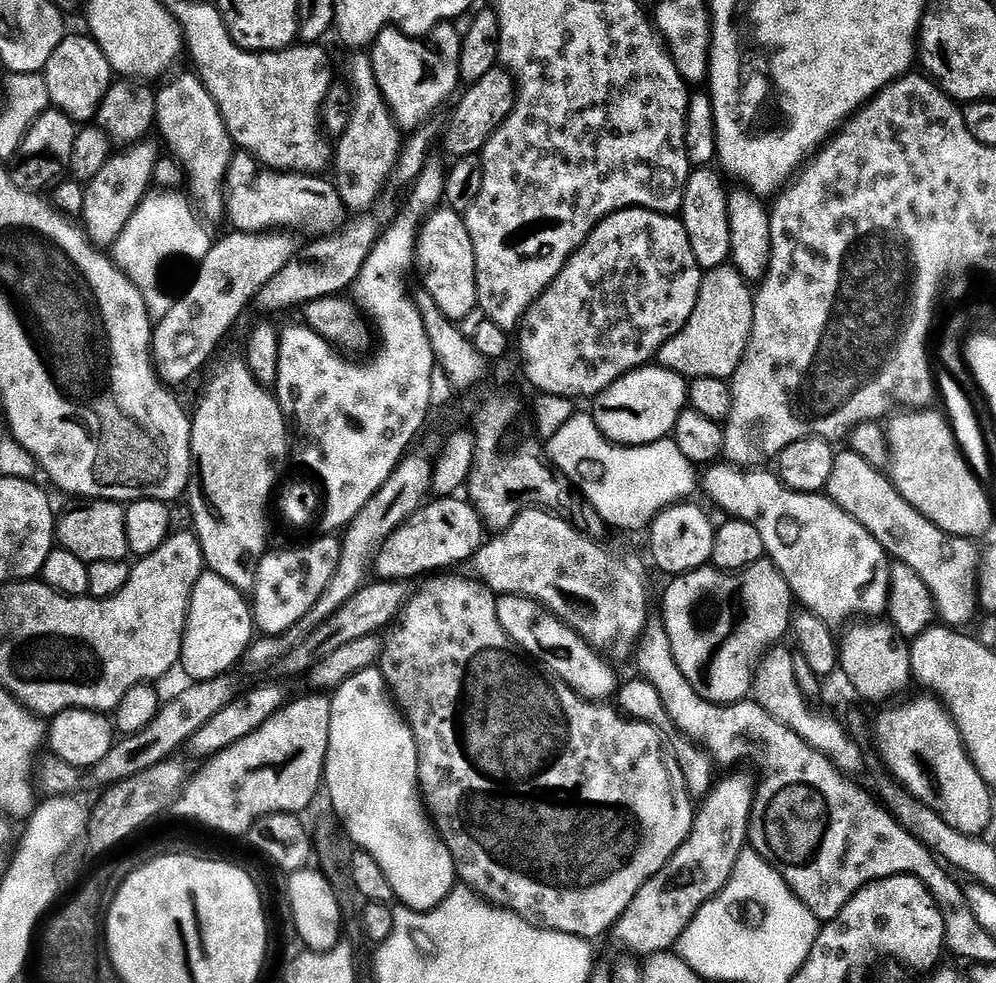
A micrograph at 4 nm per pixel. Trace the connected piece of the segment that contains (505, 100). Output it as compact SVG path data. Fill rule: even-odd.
M497 66L478 78L478 82L467 85L463 89L464 97L457 99L456 113L452 116L452 137L448 140L448 150L454 158L462 156L475 156L483 153L486 142L510 118L510 114L516 108L516 94L518 91L518 80L508 68Z

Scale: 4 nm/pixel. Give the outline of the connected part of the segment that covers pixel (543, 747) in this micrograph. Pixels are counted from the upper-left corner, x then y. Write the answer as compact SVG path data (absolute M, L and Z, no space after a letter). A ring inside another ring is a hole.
M436 574L425 579L425 584L409 600L407 597L403 601L398 619L387 629L388 637L383 637L378 661L388 690L397 708L403 712L404 719L412 727L416 739L420 794L424 806L444 845L452 851L457 877L467 887L475 889L496 907L517 912L522 919L535 924L537 928L551 928L571 936L581 936L589 942L595 941L595 936L602 935L607 928L609 931L615 925L638 890L642 890L650 878L658 875L670 862L670 858L674 858L682 842L686 842L692 833L693 797L689 796L680 771L673 771L670 767L670 753L663 736L654 730L654 726L625 718L615 707L607 708L607 703L586 700L577 694L539 660L509 641L498 618L497 593L482 579L448 575L452 574Z

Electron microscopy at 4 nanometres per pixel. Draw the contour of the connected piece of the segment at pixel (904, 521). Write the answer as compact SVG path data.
M845 450L835 457L833 473L830 474L826 487L826 495L833 500L839 508L850 518L854 518L864 527L873 538L884 547L885 552L893 561L910 566L930 586L932 596L936 600L939 617L948 626L964 626L975 612L978 612L978 600L975 593L970 590L970 580L975 577L978 570L978 550L972 546L973 541L959 536L949 536L943 532L934 521L923 516L918 509L910 506L906 498L892 485L891 479L881 469L875 468L870 462L866 462L857 452Z

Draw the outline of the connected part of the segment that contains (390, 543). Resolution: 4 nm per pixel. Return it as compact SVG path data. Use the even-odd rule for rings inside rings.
M436 498L433 501L433 504L425 503L419 512L396 527L379 546L374 556L374 572L376 568L380 580L405 582L411 576L423 577L448 570L451 564L471 561L480 551L480 545L486 540L486 525L471 503L464 498Z

